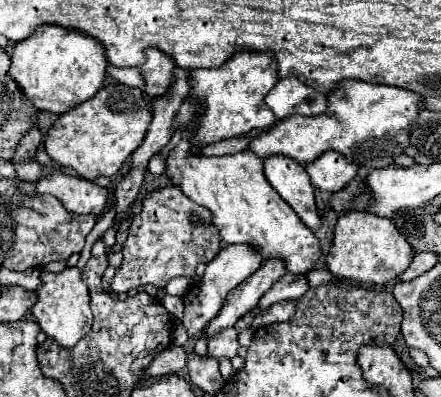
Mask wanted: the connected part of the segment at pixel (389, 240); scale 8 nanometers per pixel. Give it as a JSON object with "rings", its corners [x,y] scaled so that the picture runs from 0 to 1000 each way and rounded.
{"rings":[[[789,531],[762,562],[757,612],[739,647],[739,668],[766,703],[875,718],[898,708],[902,693],[930,673],[934,642],[934,622],[921,612],[916,592],[907,592],[884,552],[821,531]]]}

